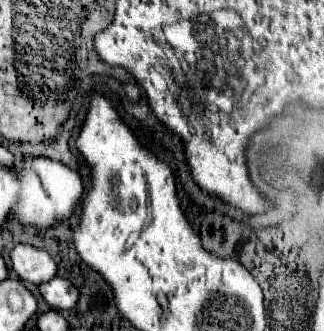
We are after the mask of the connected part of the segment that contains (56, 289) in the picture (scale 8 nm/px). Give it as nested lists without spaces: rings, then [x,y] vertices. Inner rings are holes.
[[[51,279],[43,285],[39,285],[43,299],[55,307],[55,309],[73,309],[77,299],[79,299],[79,291],[75,291],[75,285],[69,279]]]

